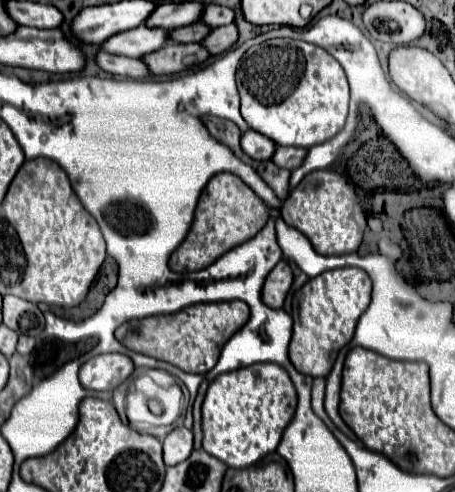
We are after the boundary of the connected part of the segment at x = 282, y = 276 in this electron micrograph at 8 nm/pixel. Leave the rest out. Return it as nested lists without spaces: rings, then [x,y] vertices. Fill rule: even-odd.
[[[279,261],[265,279],[261,299],[271,309],[281,309],[285,295],[293,283],[293,273],[285,261]]]

